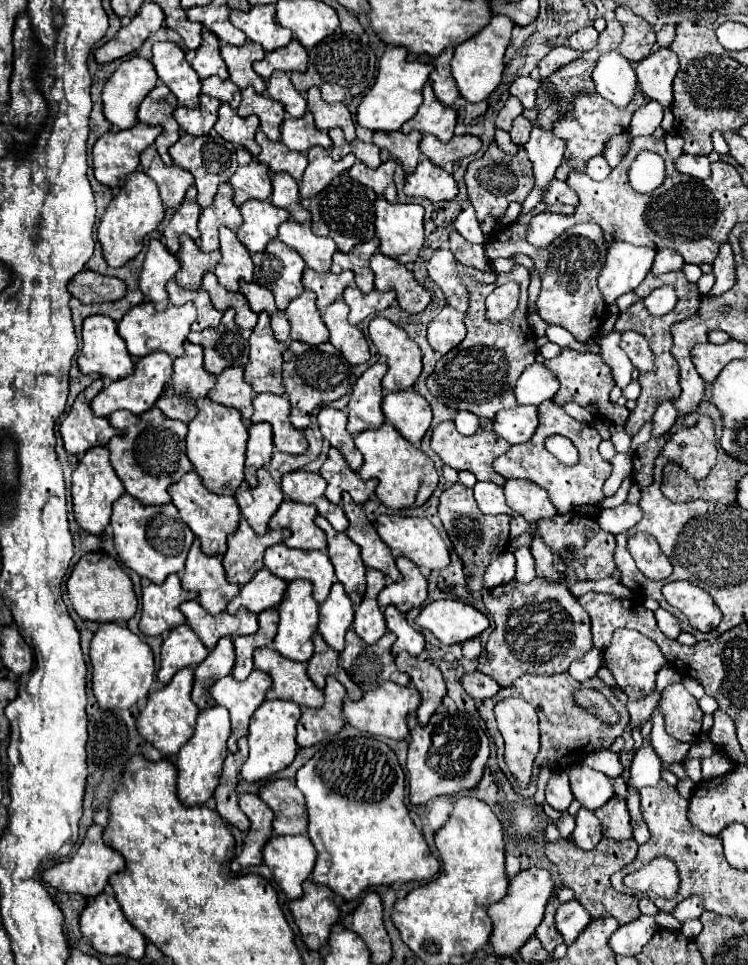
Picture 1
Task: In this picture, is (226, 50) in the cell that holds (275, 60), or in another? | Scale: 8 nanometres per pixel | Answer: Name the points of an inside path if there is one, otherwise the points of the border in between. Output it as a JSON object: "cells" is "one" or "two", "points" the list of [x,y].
{"cells":"two","points":[[265,52],[265,57],[261,61],[255,62],[253,64],[253,68],[254,71],[258,73],[258,75],[261,75],[265,80],[267,80]]}

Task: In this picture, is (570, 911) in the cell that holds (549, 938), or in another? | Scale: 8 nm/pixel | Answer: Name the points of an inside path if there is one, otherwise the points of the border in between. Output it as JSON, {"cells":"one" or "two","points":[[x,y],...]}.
{"cells":"two","points":[[558,903],[555,912],[555,924],[558,928],[558,931],[563,935],[563,942]]}

